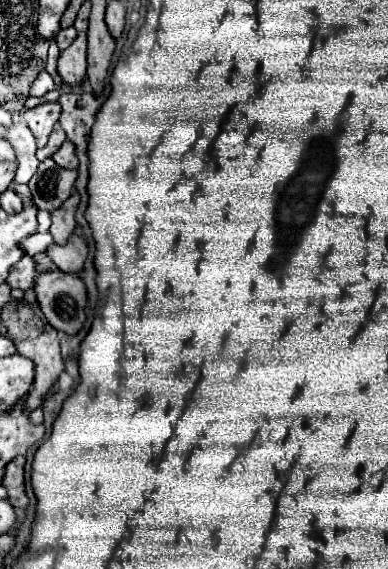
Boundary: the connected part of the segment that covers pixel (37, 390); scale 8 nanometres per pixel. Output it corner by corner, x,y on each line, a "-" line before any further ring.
46,324
44,334
40,334
38,338
16,342
16,352
34,362
34,388
26,398
26,402
30,402
34,410
42,404
42,396
52,388
54,380
64,370
58,334
50,324

